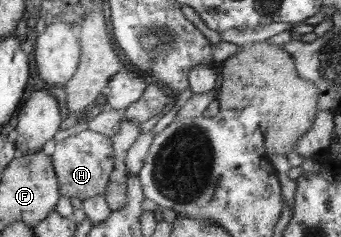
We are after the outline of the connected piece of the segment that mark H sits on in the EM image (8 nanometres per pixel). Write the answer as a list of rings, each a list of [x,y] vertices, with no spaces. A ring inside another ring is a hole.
[[[87,128],[77,135],[71,135],[57,142],[52,161],[60,184],[60,195],[70,199],[77,197],[85,201],[88,197],[105,193],[105,187],[111,181],[112,172],[115,171],[115,151],[112,139]]]

